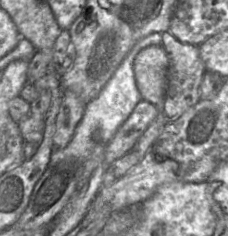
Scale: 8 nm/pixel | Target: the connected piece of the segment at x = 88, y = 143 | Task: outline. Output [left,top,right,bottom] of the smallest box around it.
[49,33,162,175]

